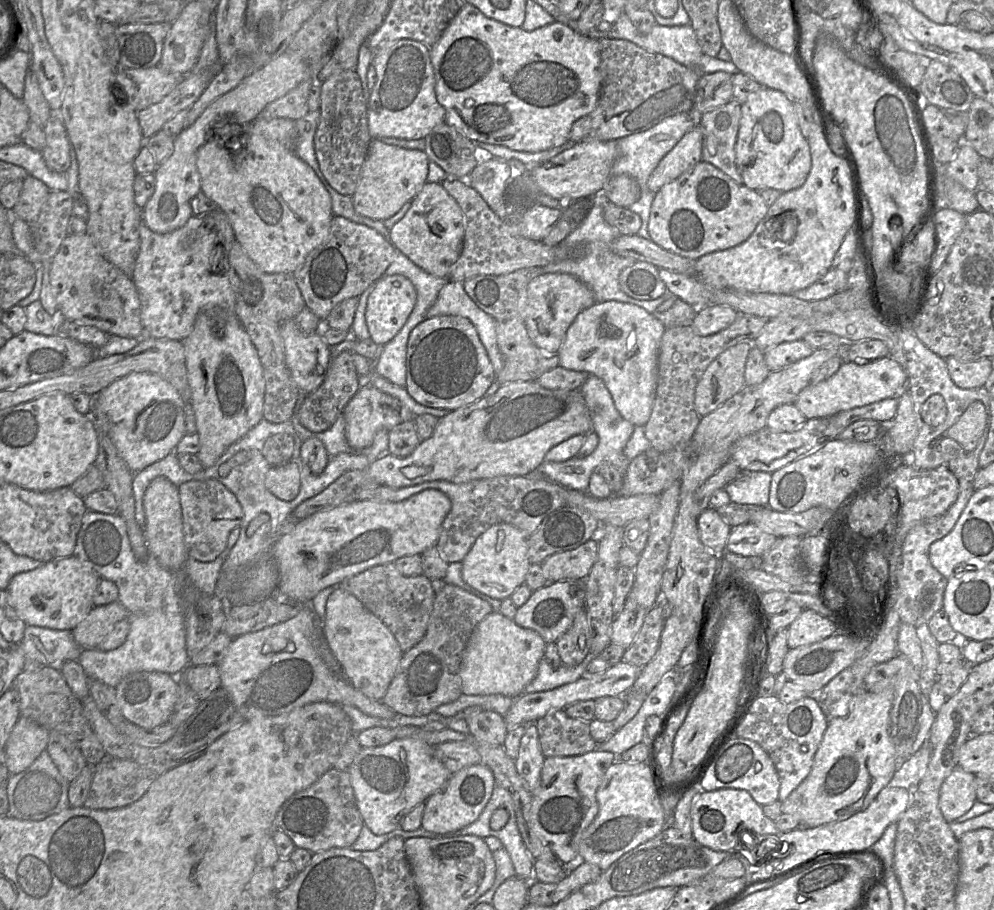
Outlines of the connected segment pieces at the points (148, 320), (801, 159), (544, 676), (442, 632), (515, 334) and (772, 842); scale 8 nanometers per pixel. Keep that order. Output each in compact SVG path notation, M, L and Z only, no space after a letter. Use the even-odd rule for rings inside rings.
M218 208L192 215L181 228L159 234L144 223L139 227L139 250L131 275L140 302L143 336L183 341L192 331L197 315L205 309L234 313L235 294L229 281L228 252L236 240L227 216Z
M762 87L741 105L735 162L743 185L757 192L774 189L784 193L804 184L811 169L810 148L798 126L793 103L784 93Z
M589 652L579 665L570 667L562 664L558 668L550 666L546 659L543 658L539 663L535 678L526 686L524 693L548 691L577 681L584 676L587 665L595 657L596 655Z
M445 583L435 594L424 637L403 652L382 702L398 715L419 716L457 700L462 694L460 666L467 642L478 623L492 612L493 608L487 601L458 586Z
M543 267L516 270L503 275L478 275L463 282L471 300L496 323L497 344L503 367L495 381L504 385L515 381L536 381L543 373L559 365L558 354L545 354L534 345L524 323L524 296L531 280L544 273Z
M926 740L915 754L899 765L889 783L865 810L857 812L845 820L813 828L797 827L778 835L755 835L758 839L758 849L756 848L755 853L759 853L759 856L756 863L745 870L746 882L744 885L788 871L821 853L857 850L873 846L881 838L885 829L890 824L896 823L907 809L915 788L927 771L930 755L931 750Z

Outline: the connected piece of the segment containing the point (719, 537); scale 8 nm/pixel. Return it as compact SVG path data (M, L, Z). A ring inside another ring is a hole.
M713 507L706 508L697 519L699 539L715 554L725 551L731 527Z

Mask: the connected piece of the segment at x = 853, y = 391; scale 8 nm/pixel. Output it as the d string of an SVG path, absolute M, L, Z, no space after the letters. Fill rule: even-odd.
M890 356L861 363L845 360L829 379L816 385L806 386L799 393L794 404L807 420L828 417L894 397L906 389L907 382L906 370Z

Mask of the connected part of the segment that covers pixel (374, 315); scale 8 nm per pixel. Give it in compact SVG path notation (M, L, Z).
M403 275L383 276L375 282L365 310L370 339L375 344L387 344L402 329L416 297L413 283Z

